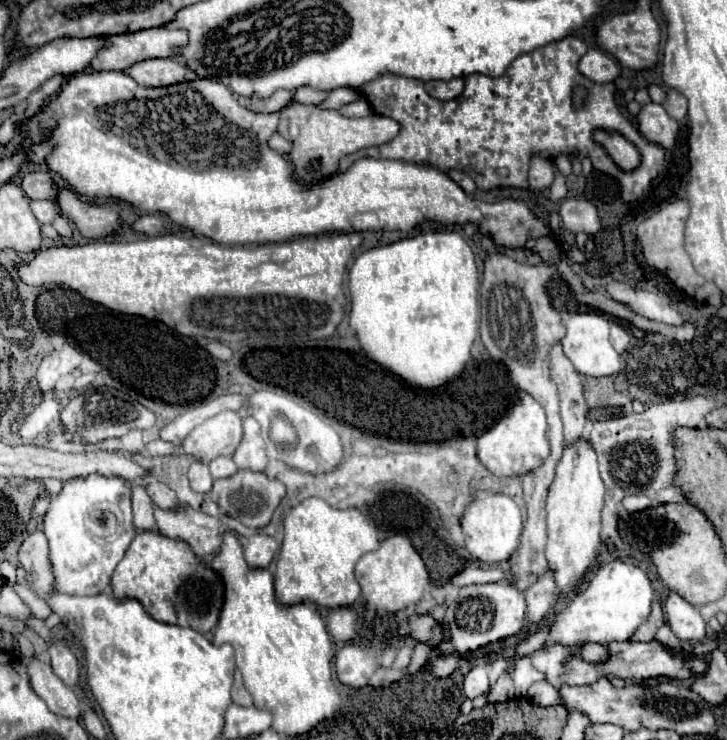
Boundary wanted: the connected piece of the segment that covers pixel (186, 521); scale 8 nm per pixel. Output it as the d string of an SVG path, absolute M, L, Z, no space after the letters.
M154 504L154 518L160 534L190 544L192 552L200 558L214 554L220 546L220 534L228 530L218 518L196 512L188 504L168 510Z

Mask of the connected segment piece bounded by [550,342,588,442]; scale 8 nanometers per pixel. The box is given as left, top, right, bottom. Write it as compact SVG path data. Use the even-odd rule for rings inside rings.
M554 344L550 350L550 376L558 388L560 414L564 422L564 438L572 442L584 434L588 406L584 400L584 386L580 374L574 370L572 362L564 356L562 344Z

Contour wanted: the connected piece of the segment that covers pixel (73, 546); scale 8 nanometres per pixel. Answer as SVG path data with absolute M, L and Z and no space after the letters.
M100 474L68 480L62 492L52 498L44 518L54 590L70 596L102 594L110 586L114 568L136 536L128 484L122 478L104 478Z

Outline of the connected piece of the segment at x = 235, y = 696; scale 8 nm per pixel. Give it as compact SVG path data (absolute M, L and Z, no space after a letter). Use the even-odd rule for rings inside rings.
M236 670L236 674L234 674L232 700L234 700L234 704L240 704L240 706L252 706L252 696L250 696L250 692L244 688L244 684L242 684L242 674L240 674L238 670Z

